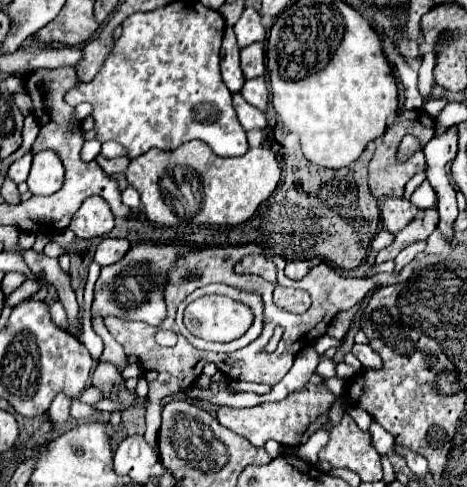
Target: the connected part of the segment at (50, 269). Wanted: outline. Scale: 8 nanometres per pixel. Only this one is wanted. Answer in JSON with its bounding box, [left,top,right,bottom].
[22,249,78,325]

